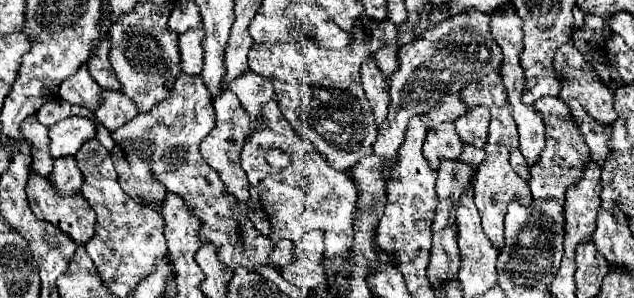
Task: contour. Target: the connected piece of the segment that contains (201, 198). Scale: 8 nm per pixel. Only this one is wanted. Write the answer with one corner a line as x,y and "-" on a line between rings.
181,74
171,90
171,96
165,102
153,106
153,110
145,114
137,114
137,118
129,120
125,126
113,130
111,138
115,142
133,140
137,146
145,146
147,142
155,144
149,154
151,172
165,184
169,192
179,194
191,206
193,214
201,220
201,240
213,242
217,246
219,260
227,266
227,270
231,270
231,266
257,268
259,264
271,264
267,254
271,252
273,242
263,234
257,234
247,218
245,204
241,204
227,192
217,172
209,168
199,154
199,142
213,130
213,126
213,100
201,76

